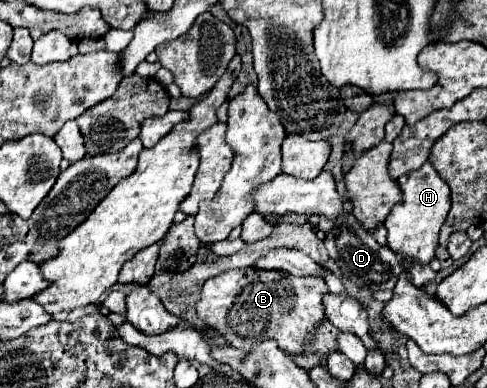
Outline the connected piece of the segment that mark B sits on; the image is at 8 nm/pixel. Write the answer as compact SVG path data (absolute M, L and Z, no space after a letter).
M230 269L202 285L202 297L196 303L198 317L212 329L226 335L230 345L250 349L258 341L274 339L278 347L290 355L306 351L308 337L326 319L322 305L328 293L322 277L294 277L286 271L258 271L258 269Z

